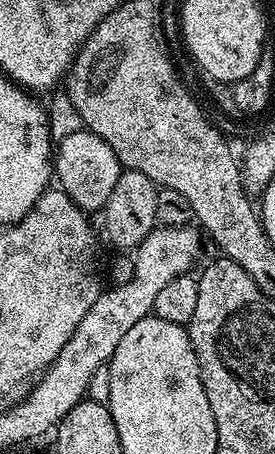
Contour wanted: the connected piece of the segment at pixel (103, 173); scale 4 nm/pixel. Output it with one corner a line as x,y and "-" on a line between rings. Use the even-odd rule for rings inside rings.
81,129
78,133
70,133
70,137
59,140
54,147
54,179
59,190
65,191
70,197
70,201
74,201
74,205
78,205
85,213
103,212
106,201
110,201
110,192
114,189
114,184
118,182
122,168
118,157
114,153
114,149
110,149
110,145
106,145
106,141
102,141
102,137
98,137
92,131

